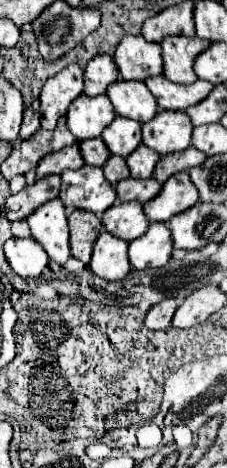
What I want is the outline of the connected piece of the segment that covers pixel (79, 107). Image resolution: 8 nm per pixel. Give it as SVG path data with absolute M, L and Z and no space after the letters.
M82 94L70 104L66 118L68 130L72 130L78 140L86 140L100 136L104 128L116 118L116 114L106 94L96 98L88 98L86 94Z

